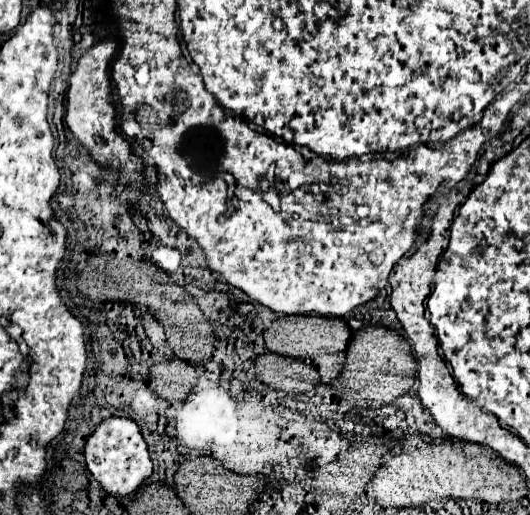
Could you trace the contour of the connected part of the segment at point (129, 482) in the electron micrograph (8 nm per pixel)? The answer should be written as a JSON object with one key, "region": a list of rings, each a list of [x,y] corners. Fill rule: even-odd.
{"region":[[[111,417],[93,431],[85,443],[85,461],[93,477],[113,497],[133,495],[143,485],[143,481],[153,475],[153,461],[149,459],[147,445],[139,427],[131,419],[123,417]]]}

